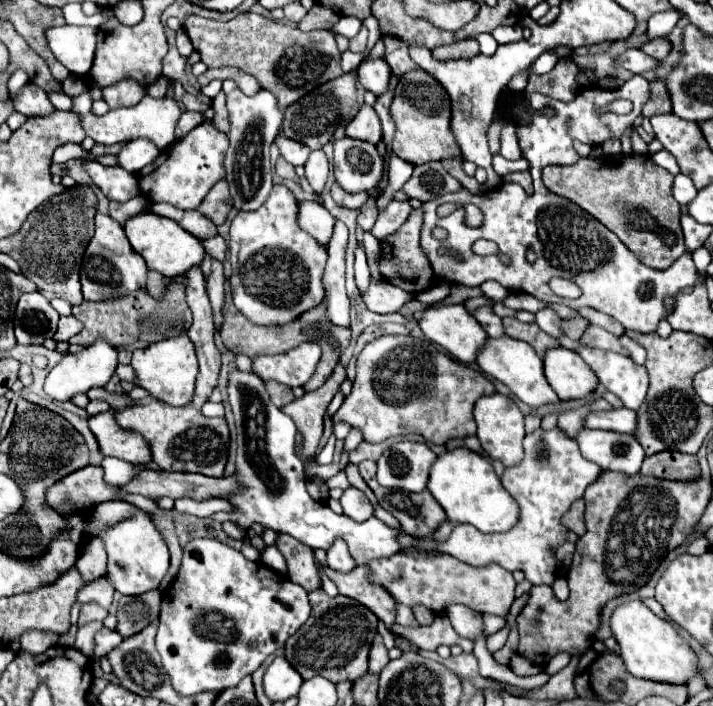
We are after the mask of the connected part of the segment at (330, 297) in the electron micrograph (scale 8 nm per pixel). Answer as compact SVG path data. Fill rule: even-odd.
M337 220L329 238L329 260L323 276L327 320L339 326L349 326L349 296L345 292L345 252L349 232L347 226Z

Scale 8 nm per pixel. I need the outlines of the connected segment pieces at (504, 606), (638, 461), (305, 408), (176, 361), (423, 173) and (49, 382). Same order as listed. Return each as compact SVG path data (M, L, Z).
M395 554L391 558L373 560L367 566L371 570L371 582L381 584L389 590L389 594L407 606L423 604L435 614L441 614L449 604L459 602L481 614L497 614L507 616L509 608L515 600L515 580L511 572L497 564L489 564L485 568L475 568L465 562L459 562L451 556L405 556Z
M581 430L577 436L583 458L595 462L601 470L615 470L627 476L639 474L645 452L629 434L607 430Z
M337 366L335 372L327 378L327 382L321 388L301 398L295 398L291 404L281 408L281 412L295 422L297 432L303 438L303 444L295 450L303 462L309 456L315 456L317 452L317 446L323 434L323 414L345 378L347 378L347 372L341 366Z
M187 334L167 338L163 342L149 344L147 348L139 348L133 352L131 366L137 374L137 386L149 390L151 396L155 396L161 402L173 404L173 406L185 406L193 398L195 392L195 378L197 378L197 356L193 342Z
M427 162L423 166L415 166L413 176L403 186L409 198L417 198L421 202L433 200L443 192L457 192L457 188L463 188L463 184L459 184L459 180L455 180L441 166L441 162Z
M97 340L95 344L83 348L81 352L67 354L45 378L45 392L59 402L71 400L75 394L87 394L91 388L105 386L117 368L117 350L105 340Z

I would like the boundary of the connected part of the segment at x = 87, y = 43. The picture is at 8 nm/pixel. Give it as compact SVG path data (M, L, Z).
M61 26L49 28L47 40L55 58L77 76L83 76L91 70L93 52L95 52L97 28L91 26Z

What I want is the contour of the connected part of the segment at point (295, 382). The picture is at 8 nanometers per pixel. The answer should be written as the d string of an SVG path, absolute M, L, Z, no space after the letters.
M313 342L299 344L283 354L253 358L253 372L261 380L277 380L291 388L305 386L321 360L321 348Z

